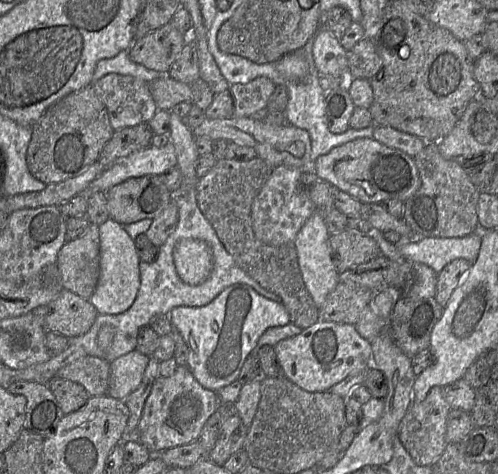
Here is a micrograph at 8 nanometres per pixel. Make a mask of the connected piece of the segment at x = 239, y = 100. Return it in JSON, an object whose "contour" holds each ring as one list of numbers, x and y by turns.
{"contour":[[258,77,246,84,230,86,235,117,258,117,266,112,268,100,276,85,266,77]]}

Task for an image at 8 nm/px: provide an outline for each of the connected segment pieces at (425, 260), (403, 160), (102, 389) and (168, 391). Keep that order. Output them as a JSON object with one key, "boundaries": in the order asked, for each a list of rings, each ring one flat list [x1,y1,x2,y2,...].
{"boundaries":[[[482,230,463,237,426,237,403,240,399,245,399,256,409,263,422,263,439,273,456,259,473,263,480,251]],[[358,138,333,148,316,159,313,171,320,179,362,204,383,204,391,199,405,202,421,185,419,172,412,157,373,138]],[[86,355,60,369,56,377,81,384,91,397,106,395,111,363,105,358]],[[177,366,170,377,155,380,148,396,134,439,144,444,152,455,198,440,207,420,220,402,215,391,201,386,187,366]]]}

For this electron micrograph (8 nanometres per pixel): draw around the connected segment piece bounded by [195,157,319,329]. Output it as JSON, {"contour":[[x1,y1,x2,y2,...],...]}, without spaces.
{"contour":[[261,158,249,161,219,159,195,186,199,208,238,267,255,279,263,288,282,298,290,322,305,329,319,321,319,309,312,300,302,279,294,243,271,246,254,234,251,207,253,200,269,179,274,168]]}

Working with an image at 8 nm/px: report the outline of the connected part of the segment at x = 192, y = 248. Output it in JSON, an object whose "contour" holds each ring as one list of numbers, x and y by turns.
{"contour":[[180,240,174,247,173,259,179,277,191,286,206,281,213,269,211,248,202,240]]}

